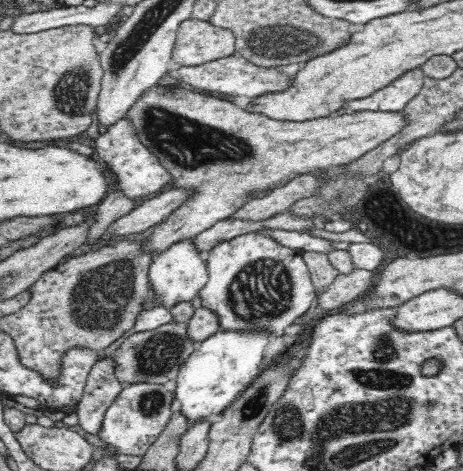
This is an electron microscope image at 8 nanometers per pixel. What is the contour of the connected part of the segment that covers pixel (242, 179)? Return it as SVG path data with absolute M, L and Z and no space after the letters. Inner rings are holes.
M159 82L154 84L154 86L150 86L148 91L139 98L139 100L136 100L136 102L132 104L132 107L126 112L124 120L131 122L133 130L135 131L136 136L138 136L140 143L144 145L153 156L155 156L159 161L159 164L170 174L171 189L182 189L188 193L188 198L186 198L178 208L174 208L174 212L170 212L161 223L158 223L153 227L154 232L152 232L152 235L148 238L145 250L151 252L154 256L164 252L166 248L174 245L176 242L195 238L198 234L201 234L208 228L214 226L218 221L232 217L233 214L239 208L242 208L242 205L245 205L248 201L266 196L274 189L280 188L282 185L285 185L288 181L291 181L298 176L309 173L324 172L329 169L342 167L343 165L352 163L354 160L366 155L370 150L381 145L385 140L398 135L398 132L401 132L401 129L406 127L405 116L402 115L401 112L342 112L341 114L335 113L330 116L303 122L274 120L274 118L267 118L266 115L242 110L242 108L239 108L232 102L228 102L228 100L212 97L207 94L202 95L198 94L198 92L192 92L192 90L183 87L183 84L181 86L176 86L176 88L166 88L159 84Z

